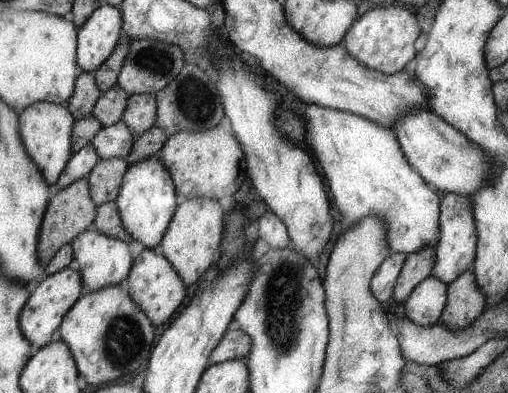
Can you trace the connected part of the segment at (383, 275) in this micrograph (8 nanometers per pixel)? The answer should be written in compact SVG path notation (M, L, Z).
M405 253L390 254L383 265L376 270L375 277L371 279L371 291L380 303L388 301L392 297L393 289L402 271L404 262L408 255Z

